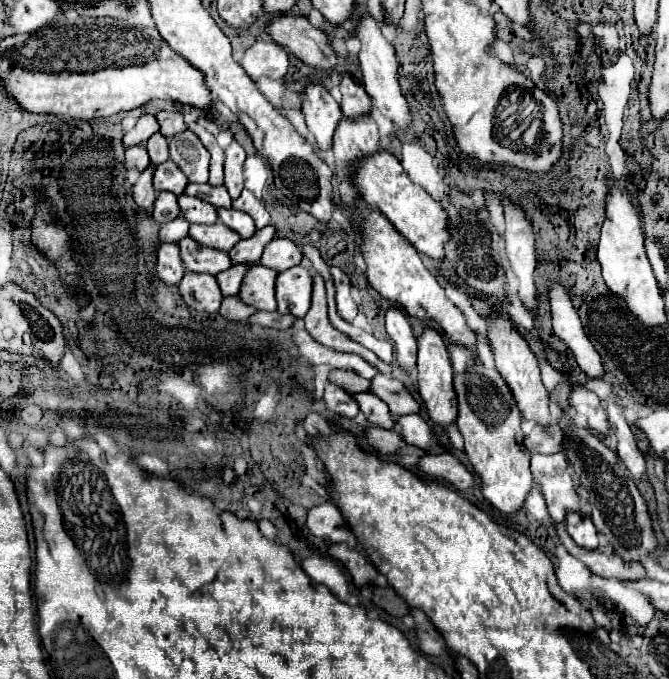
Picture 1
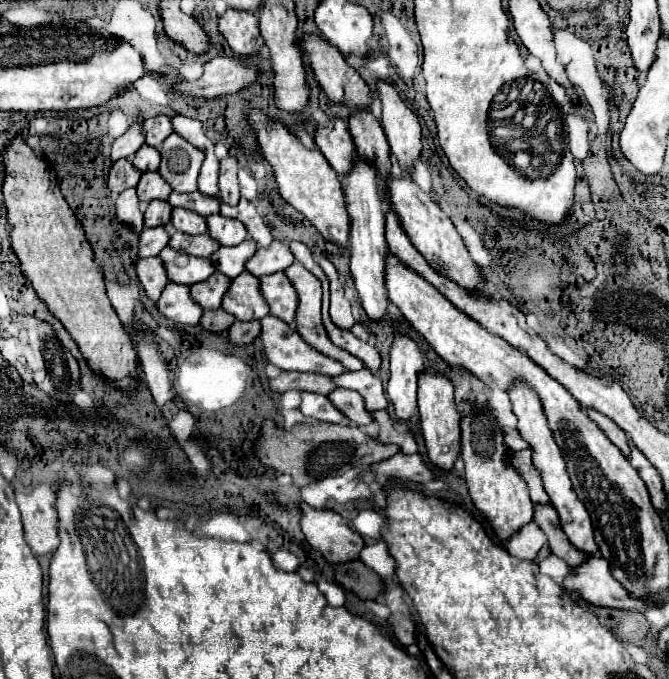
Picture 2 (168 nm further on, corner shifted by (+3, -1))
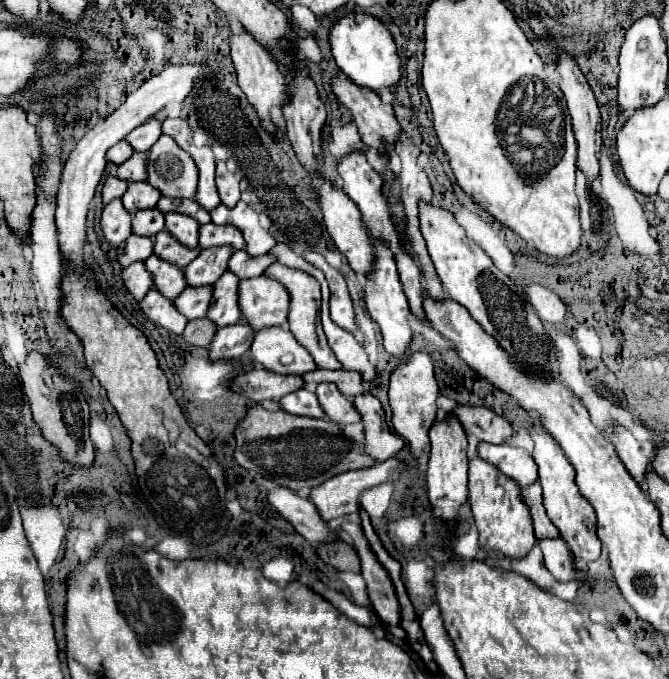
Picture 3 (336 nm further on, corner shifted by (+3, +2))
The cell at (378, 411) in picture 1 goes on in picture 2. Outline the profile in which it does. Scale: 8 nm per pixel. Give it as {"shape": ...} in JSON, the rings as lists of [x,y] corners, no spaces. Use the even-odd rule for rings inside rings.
{"shape":[[[337,388],[329,394],[329,400],[357,426],[363,424],[371,424],[373,416],[365,410],[365,402],[361,400],[361,396],[357,396],[357,392],[349,392],[343,388]]]}

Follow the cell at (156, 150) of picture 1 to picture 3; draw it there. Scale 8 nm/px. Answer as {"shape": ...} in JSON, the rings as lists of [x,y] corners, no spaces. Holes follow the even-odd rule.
{"shape":[[[133,155],[123,165],[117,167],[117,173],[115,175],[121,177],[123,181],[145,181],[147,179],[145,163],[147,163],[147,159],[143,155]]]}

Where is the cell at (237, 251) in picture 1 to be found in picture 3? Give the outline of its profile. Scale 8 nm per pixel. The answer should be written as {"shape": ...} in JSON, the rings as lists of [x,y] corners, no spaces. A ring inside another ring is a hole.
{"shape":[[[231,247],[201,249],[201,253],[187,267],[183,267],[187,285],[189,287],[213,285],[227,271],[227,261],[231,253],[233,253]]]}

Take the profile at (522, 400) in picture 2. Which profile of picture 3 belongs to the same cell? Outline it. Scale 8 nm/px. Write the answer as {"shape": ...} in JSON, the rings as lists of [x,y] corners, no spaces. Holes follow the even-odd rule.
{"shape":[[[531,427],[529,433],[531,433],[531,439],[535,441],[533,459],[539,467],[539,481],[543,487],[543,503],[545,503],[547,515],[553,521],[553,525],[559,529],[561,539],[567,543],[571,555],[573,555],[575,569],[585,573],[587,563],[597,561],[601,555],[601,541],[597,537],[597,527],[595,527],[595,511],[589,505],[589,501],[579,493],[579,489],[575,485],[575,469],[567,461],[565,453],[557,445],[557,441],[549,433],[545,433],[541,427]]]}

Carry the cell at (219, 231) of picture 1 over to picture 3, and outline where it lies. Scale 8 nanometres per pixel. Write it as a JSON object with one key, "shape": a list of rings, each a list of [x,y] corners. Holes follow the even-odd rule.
{"shape":[[[161,231],[161,233],[155,235],[153,253],[157,257],[177,265],[177,267],[185,267],[199,255],[199,249],[187,249],[179,241],[175,241],[167,231]]]}

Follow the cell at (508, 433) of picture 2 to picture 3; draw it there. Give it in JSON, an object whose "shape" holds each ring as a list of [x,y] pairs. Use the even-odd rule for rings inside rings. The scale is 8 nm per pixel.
{"shape":[[[457,405],[451,413],[461,421],[465,433],[475,435],[479,441],[501,445],[505,439],[509,439],[515,433],[507,419],[485,407]]]}

